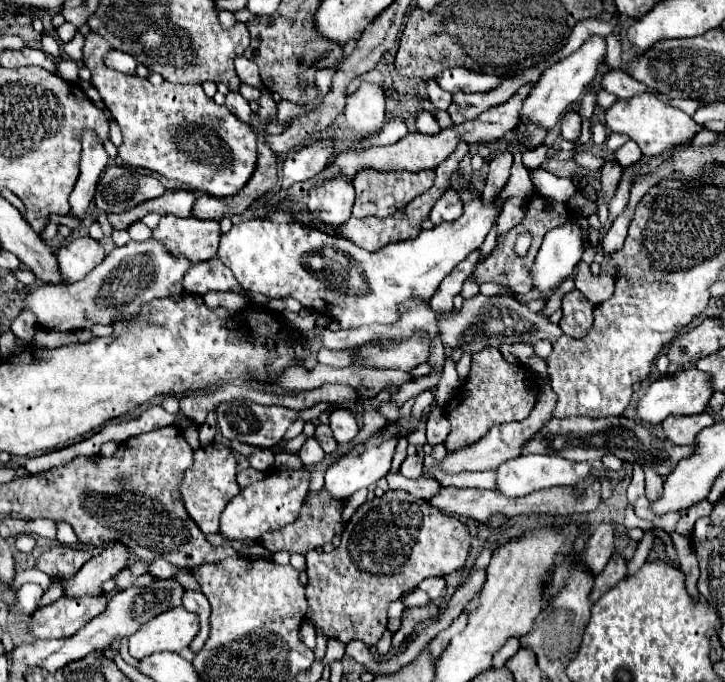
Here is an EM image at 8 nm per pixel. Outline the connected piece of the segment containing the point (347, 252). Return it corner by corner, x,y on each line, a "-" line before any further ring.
499,193
491,203
483,199
473,199
463,205
463,215
451,223
439,223
429,231
421,231
419,237
409,239
407,243
389,243
381,251
369,253
361,251
345,239
331,237
327,233
307,229
299,223
269,223
269,221
239,221
221,237
217,257
225,267
229,267
239,281
239,285
251,293
261,293
269,299
295,297
305,309
315,309
329,317
335,317
341,323
341,329
361,327
361,325
389,325
397,321
397,305
411,297
421,297
425,301
437,291
439,283
459,265
469,253
477,251
497,221
501,207
497,205

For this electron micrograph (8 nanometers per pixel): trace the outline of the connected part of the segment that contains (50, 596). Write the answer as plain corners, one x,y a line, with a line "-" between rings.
54,578
54,582
39,601
37,609
49,605
64,594
63,587
57,581
58,578

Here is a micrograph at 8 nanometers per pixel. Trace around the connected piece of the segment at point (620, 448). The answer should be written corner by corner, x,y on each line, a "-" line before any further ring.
565,417
565,419
551,419
529,445
525,445
523,455
527,453
543,453
543,455
561,455
573,461
589,461
601,459
603,455
615,455
623,461
637,461
639,465
651,465
661,477
669,475
673,467
695,453
693,447
679,447
673,445
669,439
653,437
641,423
631,421
627,417
603,417
603,419
589,419
589,417

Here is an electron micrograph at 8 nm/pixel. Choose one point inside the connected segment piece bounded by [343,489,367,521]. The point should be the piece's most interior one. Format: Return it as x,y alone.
356,499

